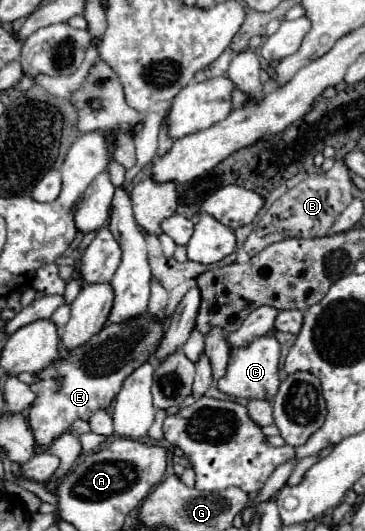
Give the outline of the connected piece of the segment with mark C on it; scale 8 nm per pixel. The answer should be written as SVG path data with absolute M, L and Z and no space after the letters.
M264 335L246 343L242 347L230 347L226 375L218 379L218 389L230 397L244 399L272 399L278 391L278 361L280 361L280 341L274 335Z

